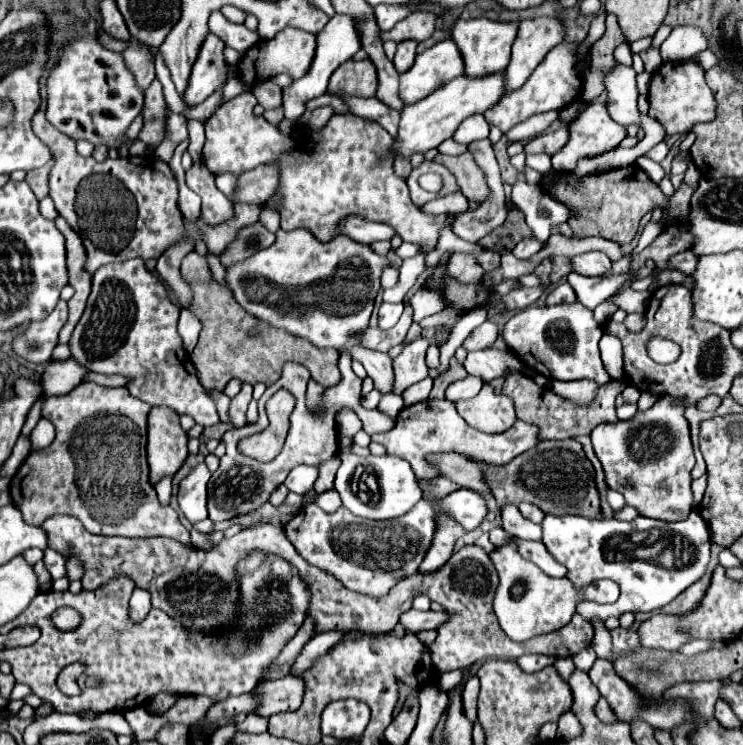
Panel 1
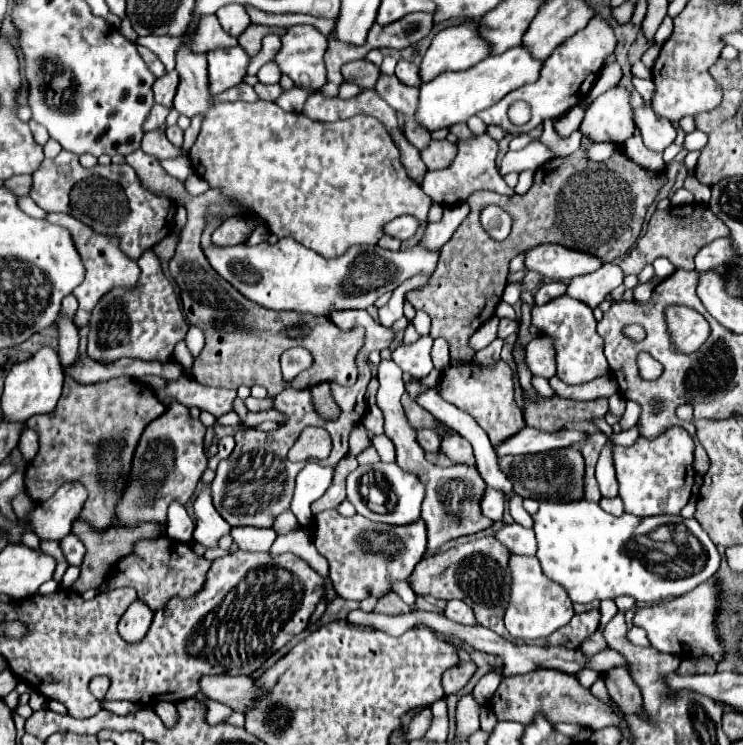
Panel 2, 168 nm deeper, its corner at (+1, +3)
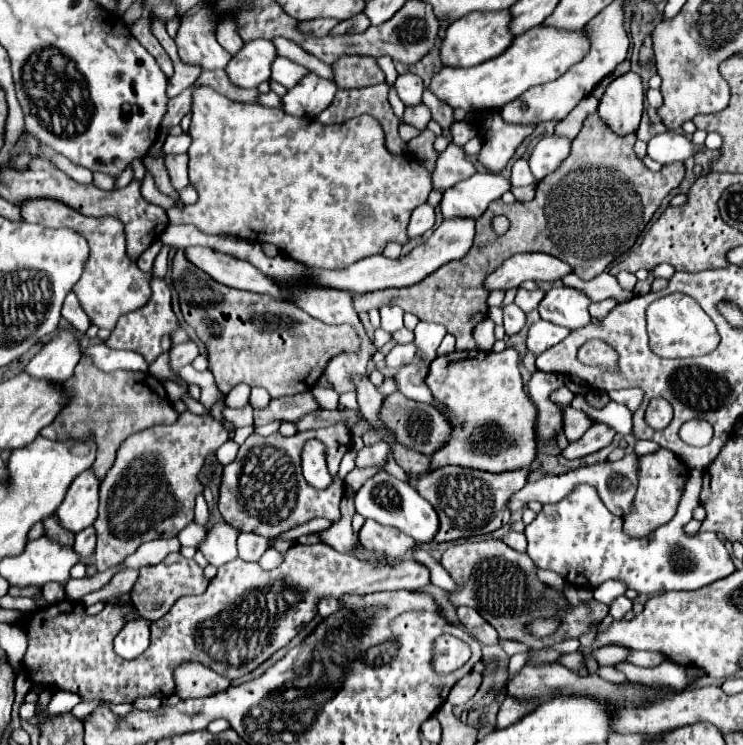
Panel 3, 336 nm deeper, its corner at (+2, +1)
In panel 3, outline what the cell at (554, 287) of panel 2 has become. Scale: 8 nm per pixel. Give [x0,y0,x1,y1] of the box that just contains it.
[515,289,545,313]

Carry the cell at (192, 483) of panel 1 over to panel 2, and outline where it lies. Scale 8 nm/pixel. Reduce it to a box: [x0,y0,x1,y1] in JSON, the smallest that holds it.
[192,485,230,549]

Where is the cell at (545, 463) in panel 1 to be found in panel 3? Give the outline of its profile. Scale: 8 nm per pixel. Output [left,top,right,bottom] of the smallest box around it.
[381,393,453,455]

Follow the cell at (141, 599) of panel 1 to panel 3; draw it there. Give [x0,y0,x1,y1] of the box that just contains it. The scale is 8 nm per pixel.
[115,619,149,659]

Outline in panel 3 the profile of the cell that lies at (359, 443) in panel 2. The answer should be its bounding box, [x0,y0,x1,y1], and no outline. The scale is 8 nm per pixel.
[355,443,389,467]

